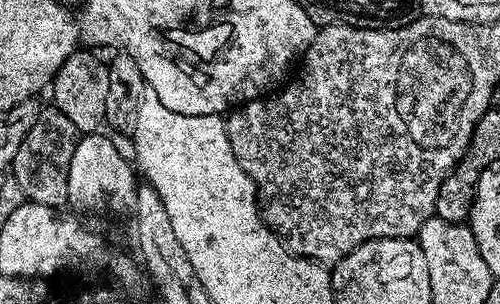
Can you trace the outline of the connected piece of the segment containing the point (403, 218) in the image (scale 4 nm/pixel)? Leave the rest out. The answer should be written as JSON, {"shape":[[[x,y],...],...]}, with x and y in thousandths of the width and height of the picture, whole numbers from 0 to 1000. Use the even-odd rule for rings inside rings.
{"shape":[[[866,53],[836,59],[804,92],[712,92],[700,79],[652,79],[636,102],[628,132],[606,174],[600,201],[602,240],[564,296],[556,316],[532,313],[512,329],[492,329],[472,362],[456,372],[450,398],[454,454],[462,467],[462,497],[470,503],[470,533],[486,546],[486,559],[502,586],[502,599],[514,618],[514,668],[522,688],[522,711],[530,720],[530,740],[560,783],[564,803],[586,832],[588,842],[612,855],[632,855],[652,875],[686,852],[702,836],[718,806],[742,786],[806,786],[832,780],[834,763],[868,707],[866,681],[870,651],[878,638],[878,612],[894,586],[894,572],[906,563],[906,549],[938,490],[938,470],[946,451],[940,421],[918,421],[914,461],[898,474],[890,493],[866,493],[846,500],[830,480],[822,461],[822,428],[810,408],[806,382],[798,382],[798,217],[810,191],[822,145],[842,125],[850,105],[866,99]]]}

